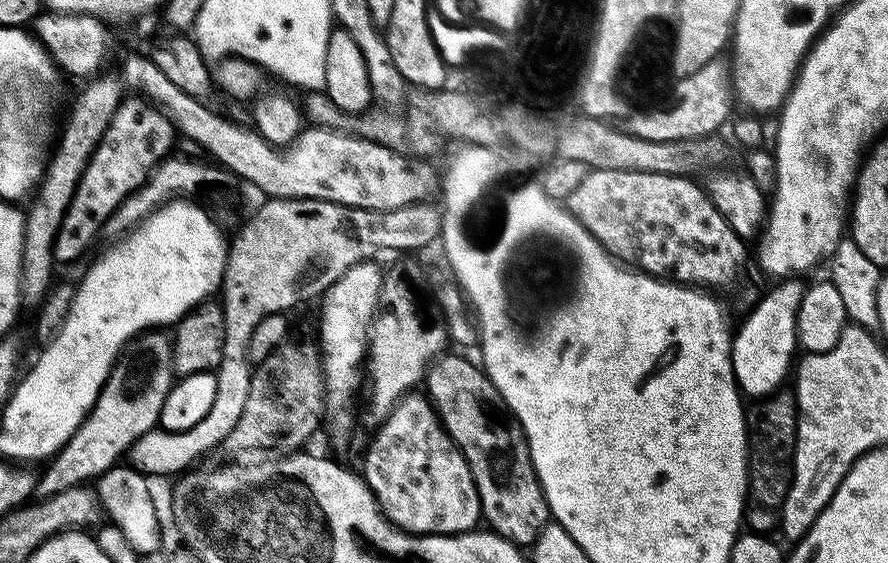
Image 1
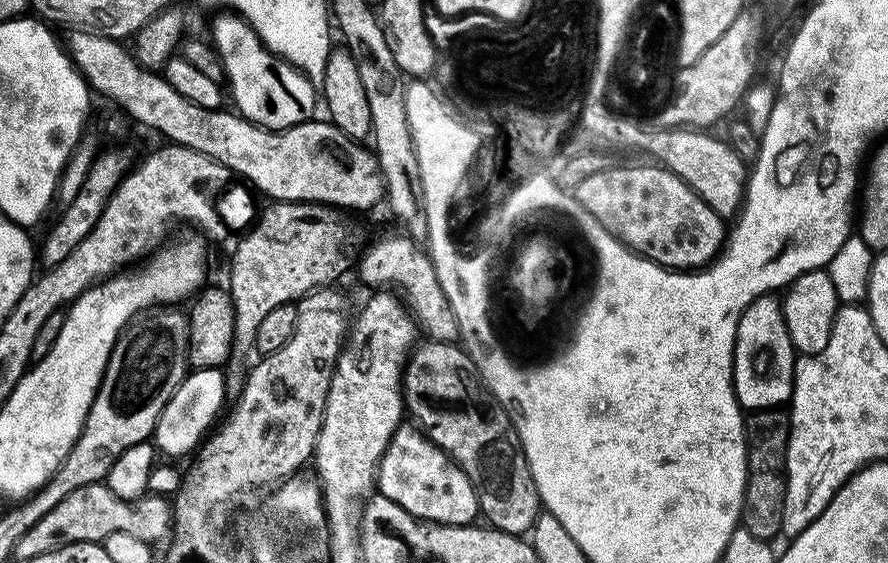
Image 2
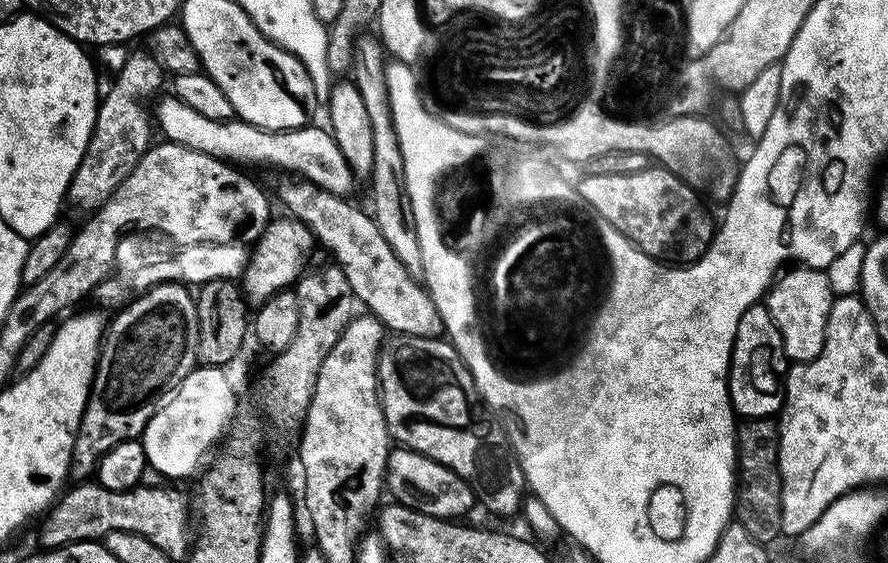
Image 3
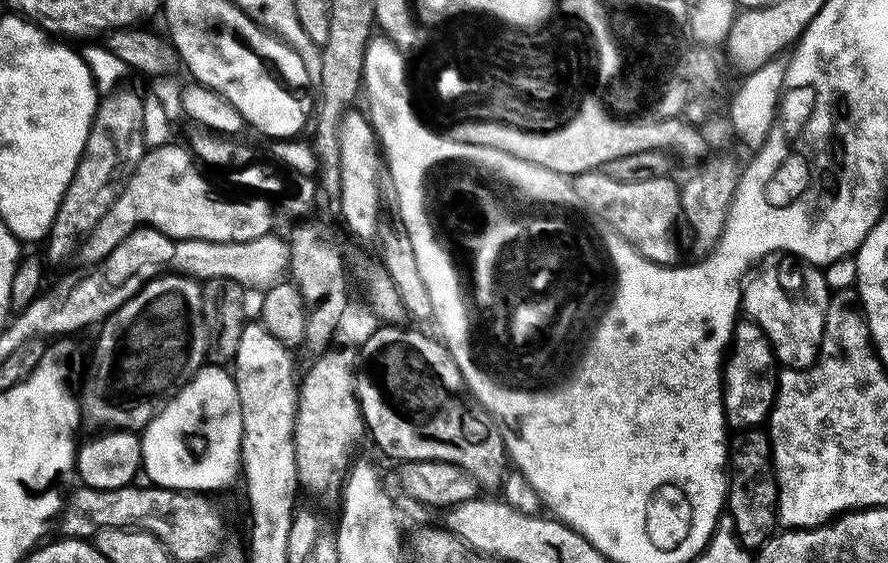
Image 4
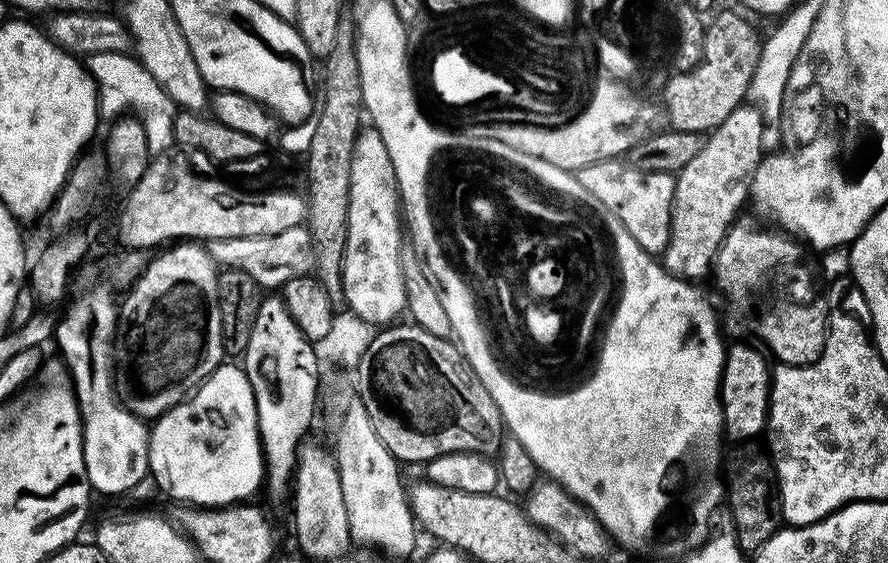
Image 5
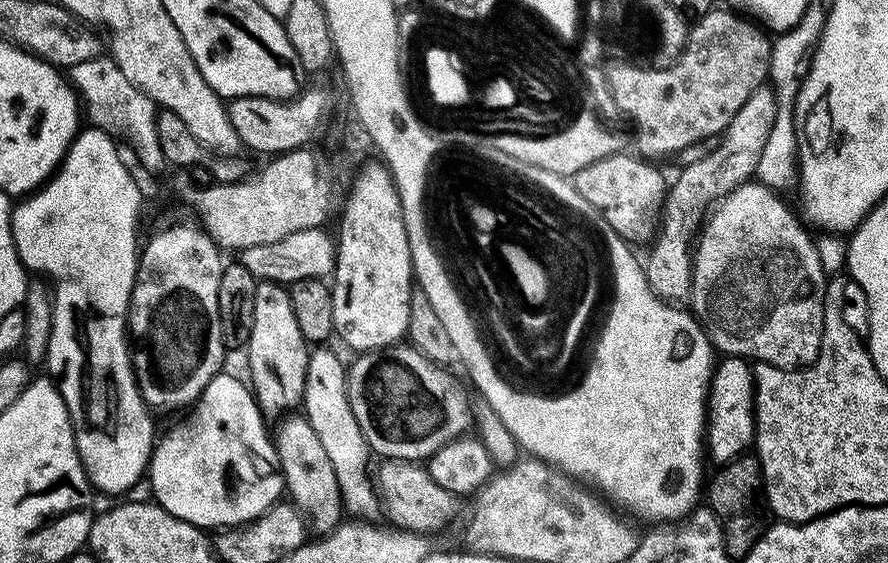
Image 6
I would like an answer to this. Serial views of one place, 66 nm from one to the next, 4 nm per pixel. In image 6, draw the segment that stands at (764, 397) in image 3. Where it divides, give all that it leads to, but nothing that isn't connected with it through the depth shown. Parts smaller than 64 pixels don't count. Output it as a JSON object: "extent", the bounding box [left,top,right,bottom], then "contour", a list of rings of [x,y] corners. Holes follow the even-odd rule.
{"extent":[706,356,756,466],"contour":[[[724,356],[715,365],[712,383],[708,386],[708,422],[706,425],[706,452],[723,466],[738,456],[743,456],[753,447],[756,439],[756,378],[754,368],[743,356]]]}

